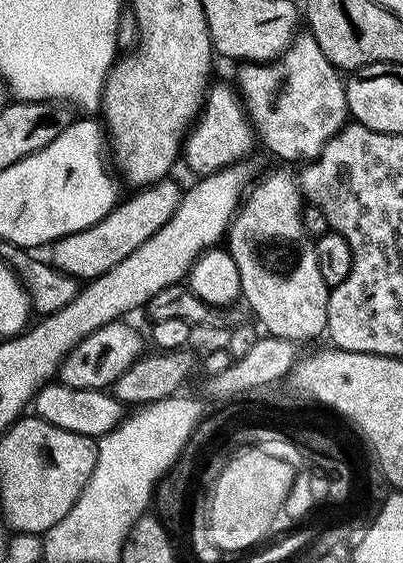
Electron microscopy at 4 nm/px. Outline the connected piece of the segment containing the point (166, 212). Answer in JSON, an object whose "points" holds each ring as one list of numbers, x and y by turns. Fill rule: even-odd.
{"points":[[172,177,163,178,152,186,138,189,126,202,124,199,106,218,91,228,83,228,79,232,58,238,51,246,52,265,71,278,88,280,103,276,115,268,119,260,127,260,127,256,131,256,131,252,135,252,143,240,151,240,151,236,155,236,155,232,159,232,159,228,163,228,171,216,175,216,183,190,173,181]]}

